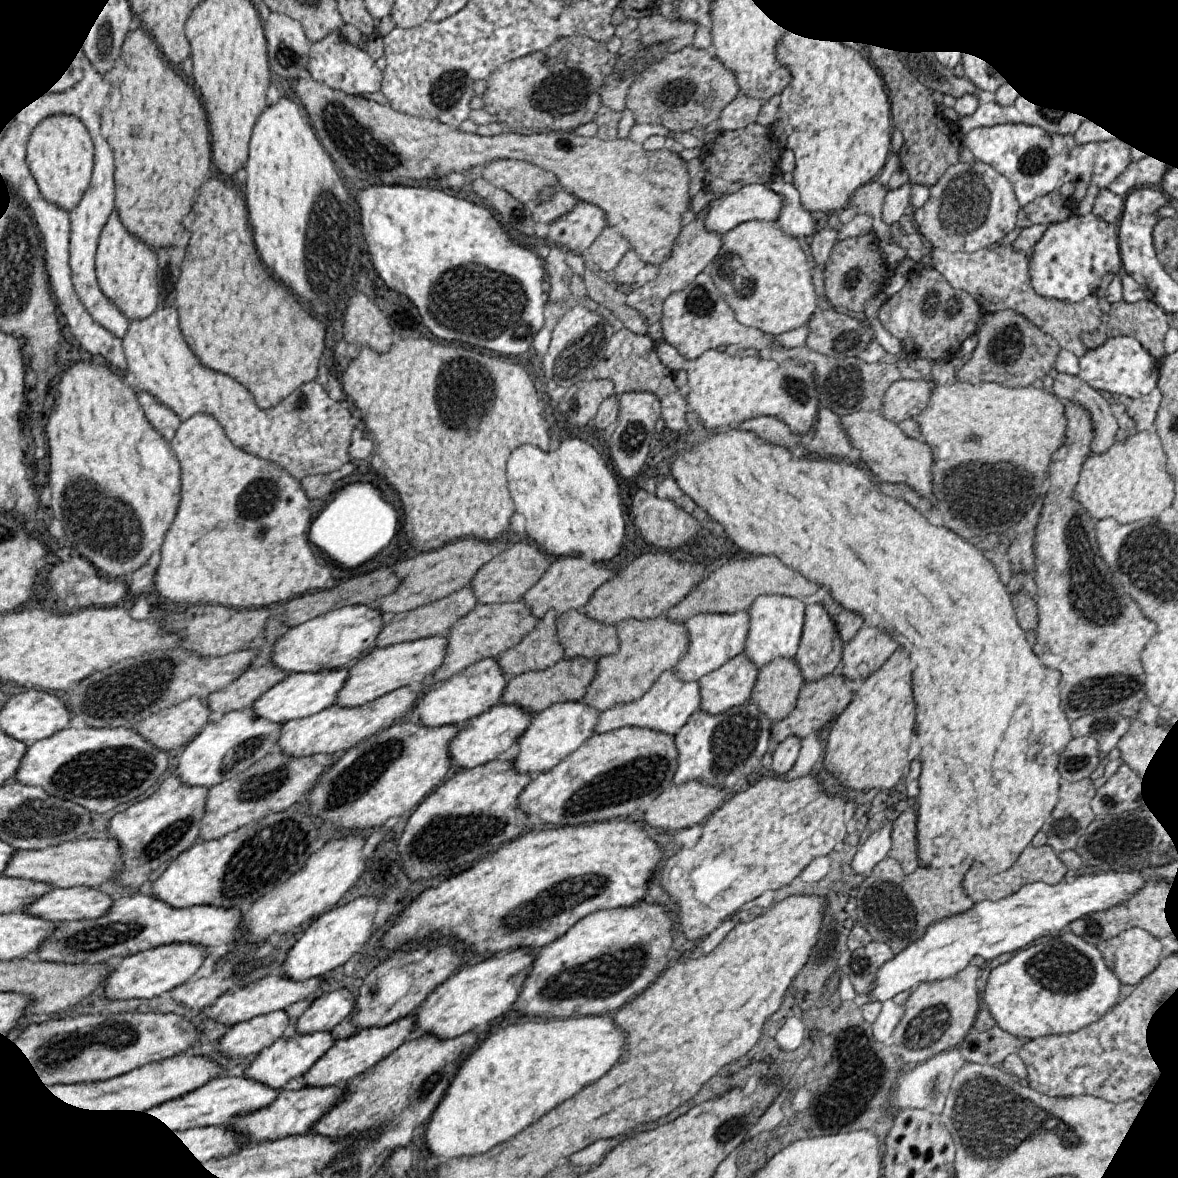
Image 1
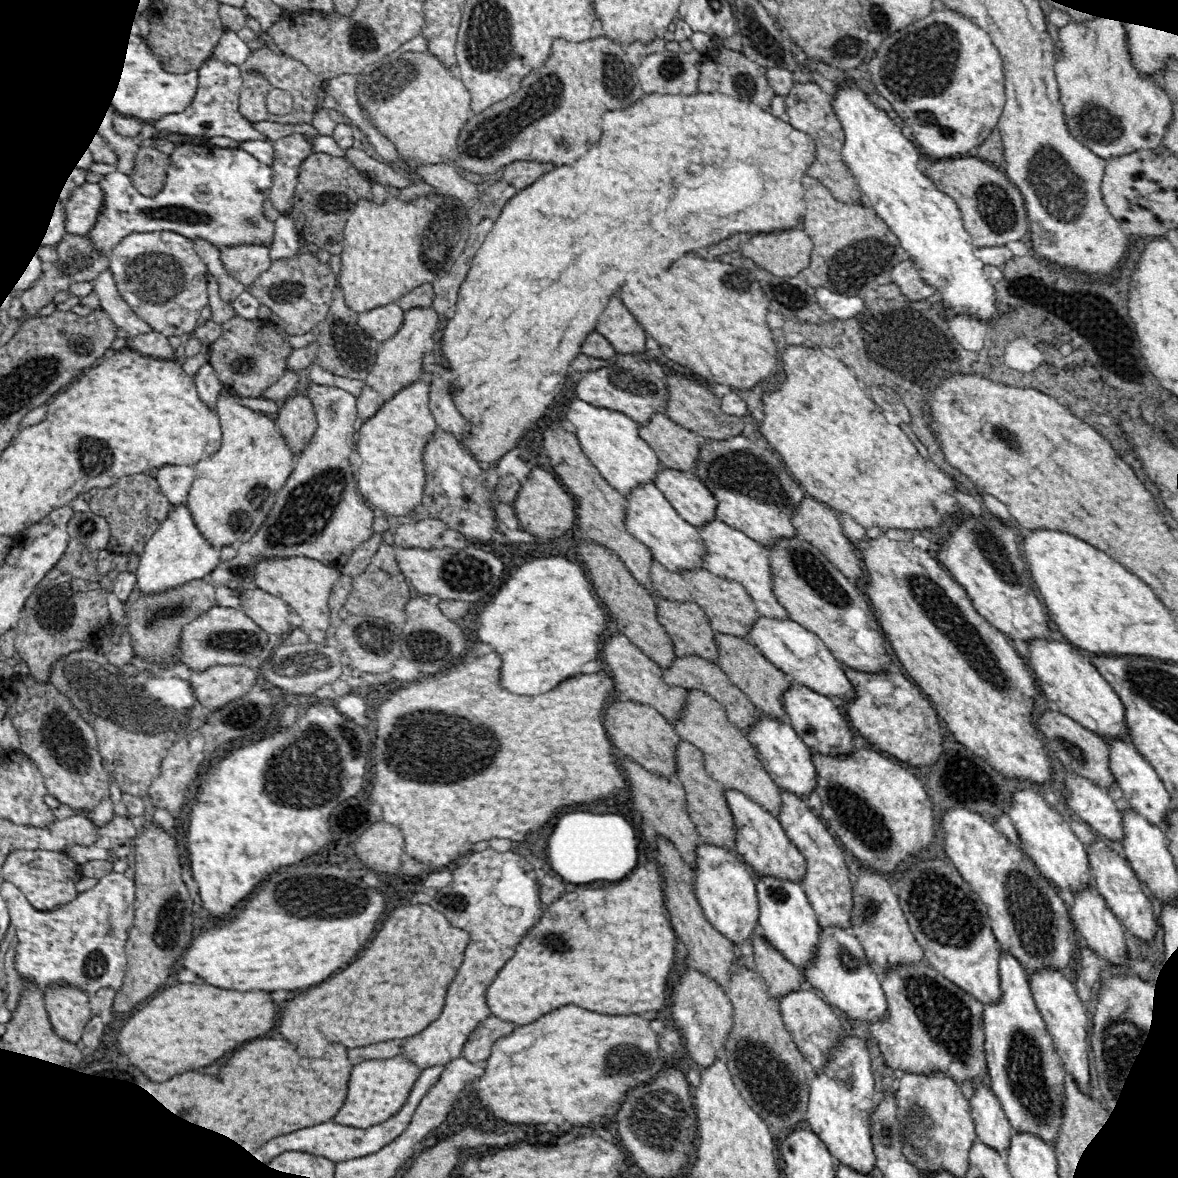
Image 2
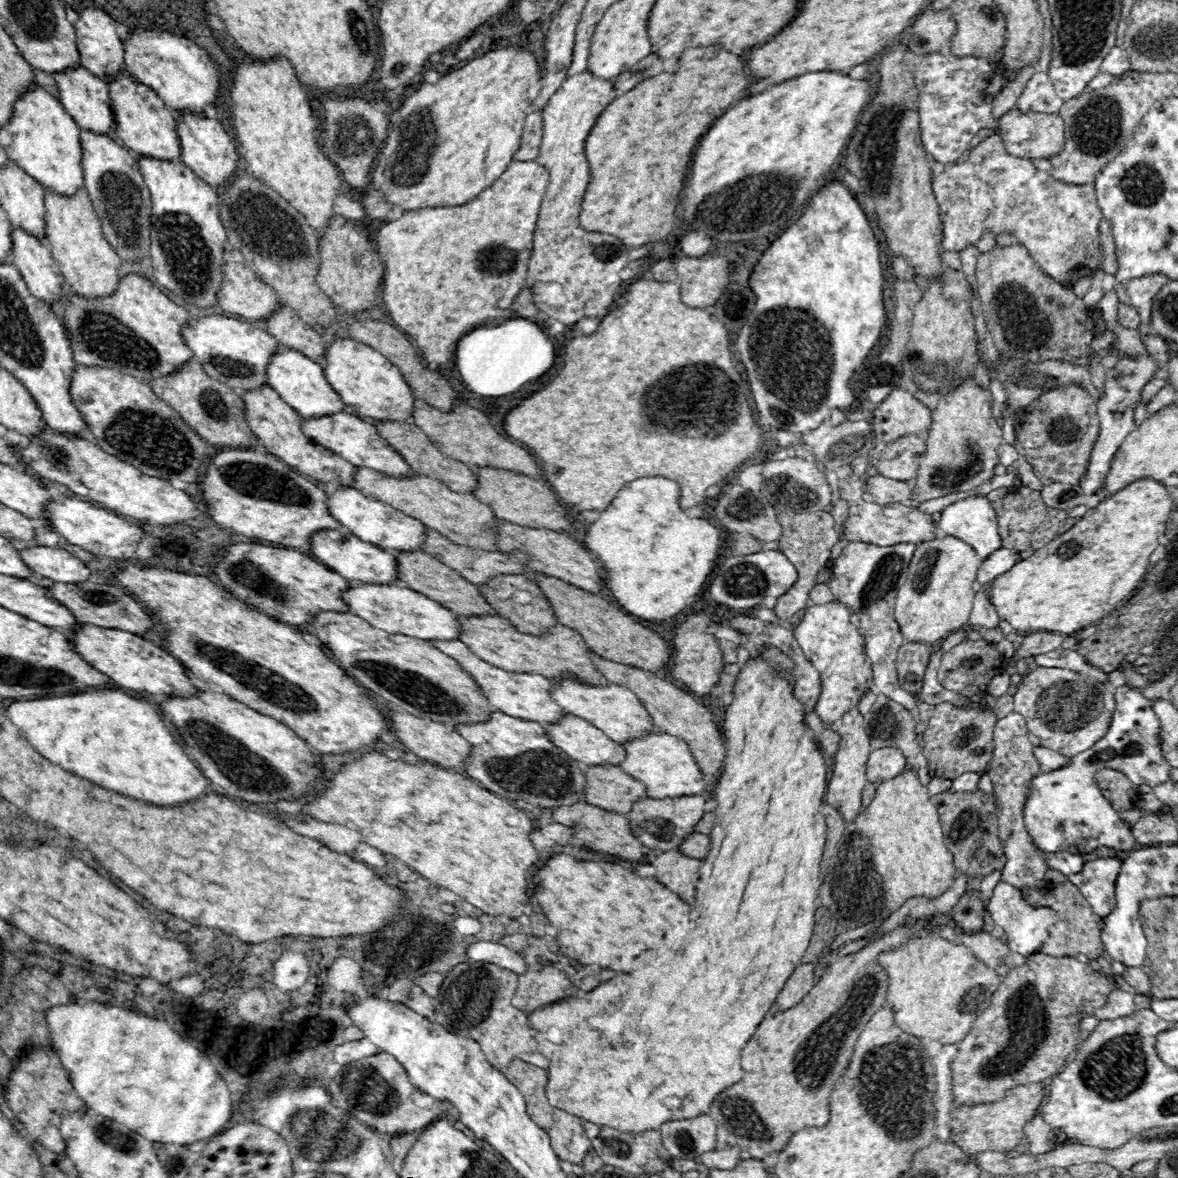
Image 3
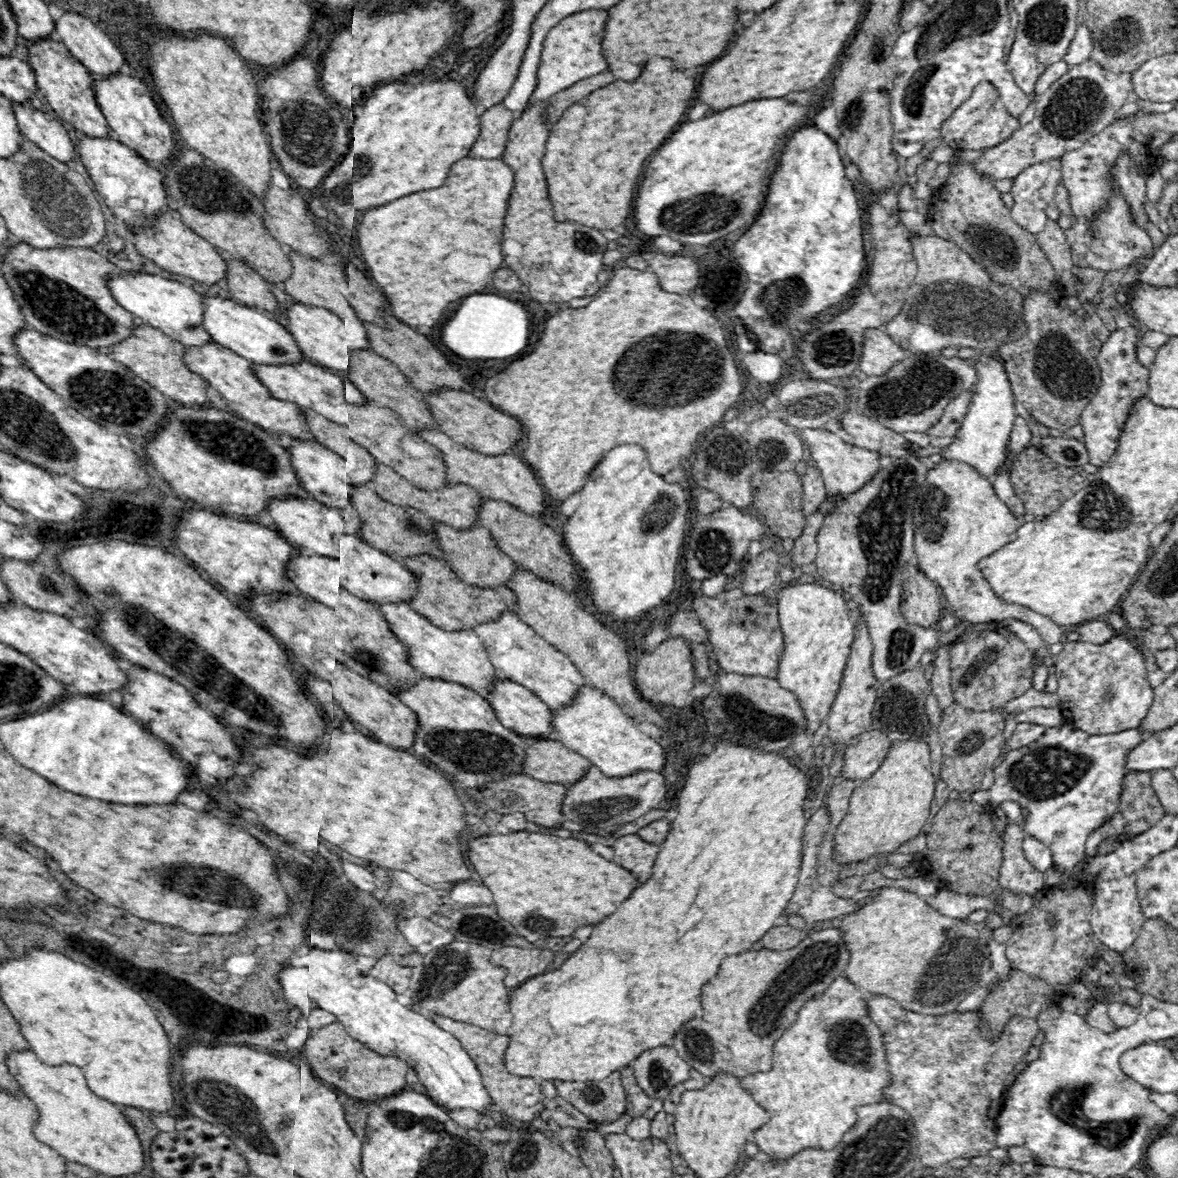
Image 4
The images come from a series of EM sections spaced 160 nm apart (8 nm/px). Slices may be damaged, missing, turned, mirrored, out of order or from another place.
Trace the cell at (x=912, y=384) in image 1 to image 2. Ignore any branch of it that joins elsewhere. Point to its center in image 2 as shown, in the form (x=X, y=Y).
(x=381, y=323)

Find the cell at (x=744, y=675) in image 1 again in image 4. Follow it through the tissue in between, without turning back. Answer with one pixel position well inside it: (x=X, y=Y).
(x=516, y=708)

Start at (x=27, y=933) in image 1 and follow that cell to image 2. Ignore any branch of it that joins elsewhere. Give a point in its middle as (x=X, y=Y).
(x=1032, y=1163)

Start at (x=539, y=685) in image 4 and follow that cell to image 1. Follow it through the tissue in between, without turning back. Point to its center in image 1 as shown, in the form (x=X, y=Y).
(x=712, y=640)

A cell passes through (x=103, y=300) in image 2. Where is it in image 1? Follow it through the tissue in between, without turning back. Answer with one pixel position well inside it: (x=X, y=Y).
(x=897, y=203)

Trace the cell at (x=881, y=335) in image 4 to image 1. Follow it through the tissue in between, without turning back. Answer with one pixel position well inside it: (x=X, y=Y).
(x=575, y=231)

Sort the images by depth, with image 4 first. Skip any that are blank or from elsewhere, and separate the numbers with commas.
4, 2, 3, 1

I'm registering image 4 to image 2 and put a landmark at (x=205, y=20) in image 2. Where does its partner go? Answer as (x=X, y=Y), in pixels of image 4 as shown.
(x=1151, y=978)

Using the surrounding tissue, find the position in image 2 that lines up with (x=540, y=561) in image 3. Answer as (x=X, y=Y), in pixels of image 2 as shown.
(x=633, y=649)

